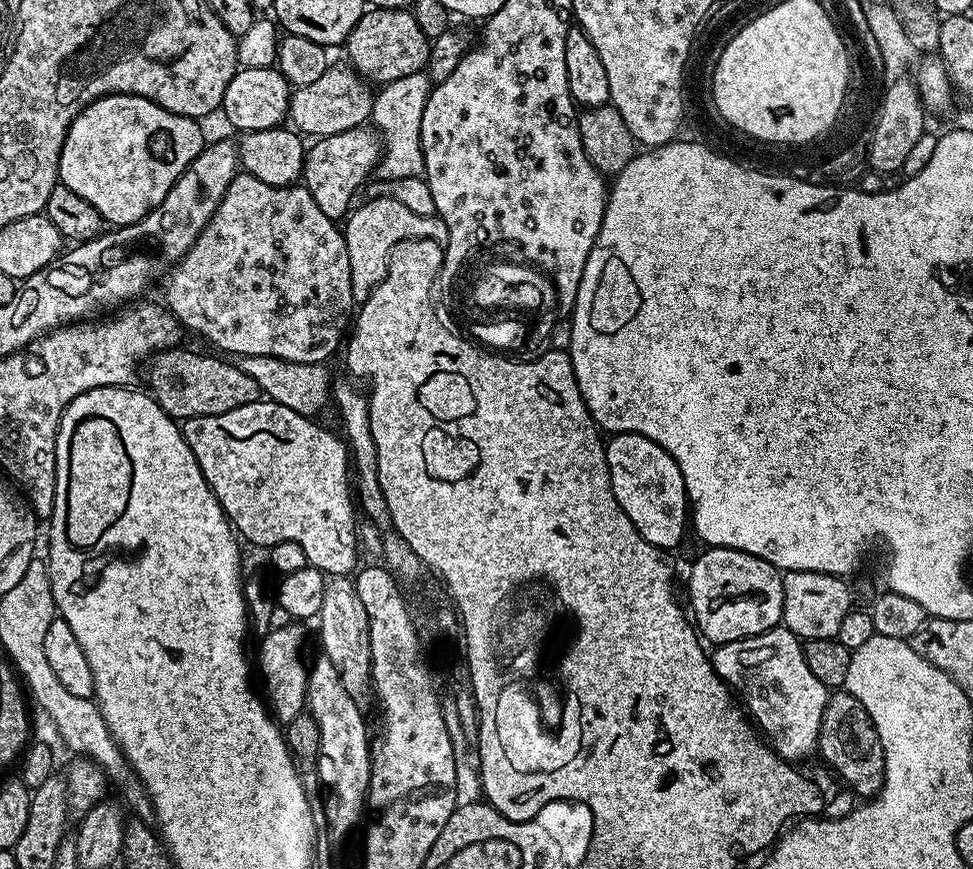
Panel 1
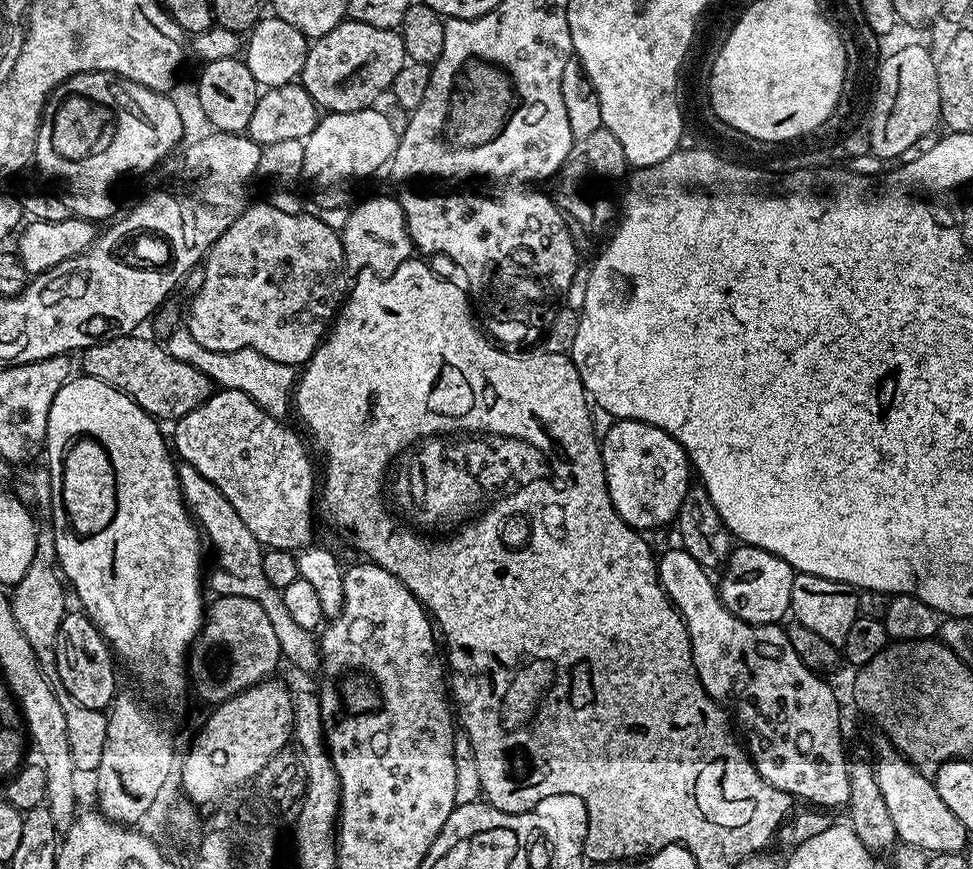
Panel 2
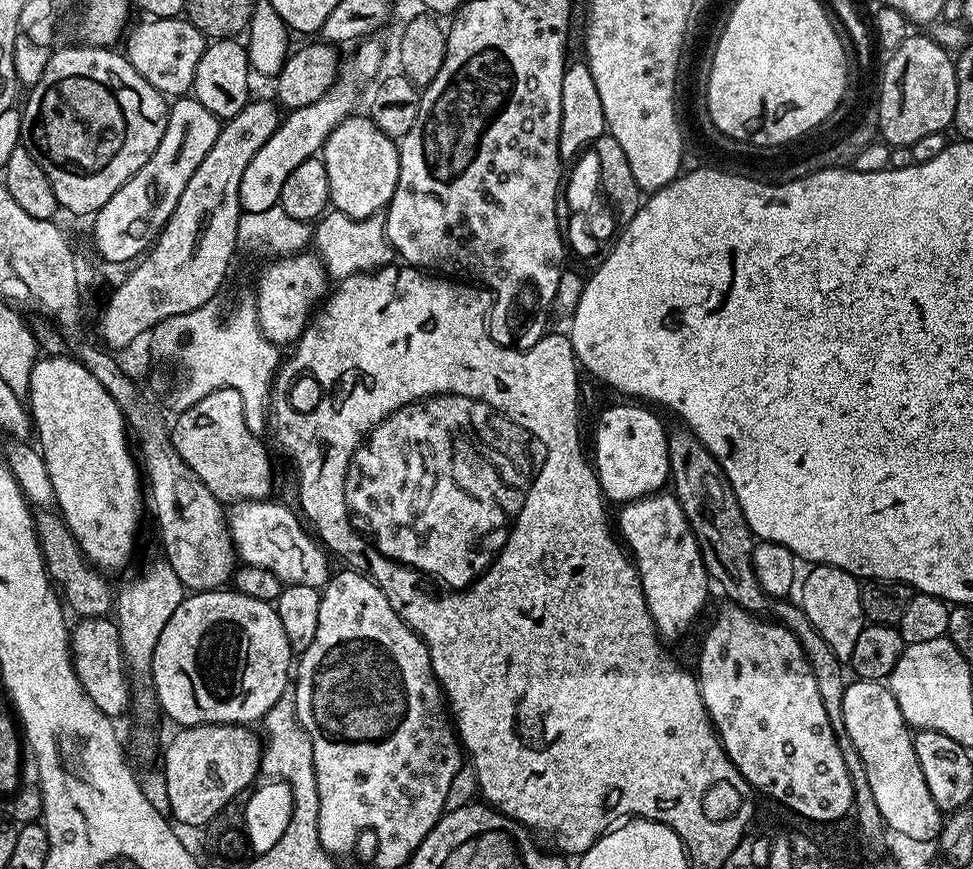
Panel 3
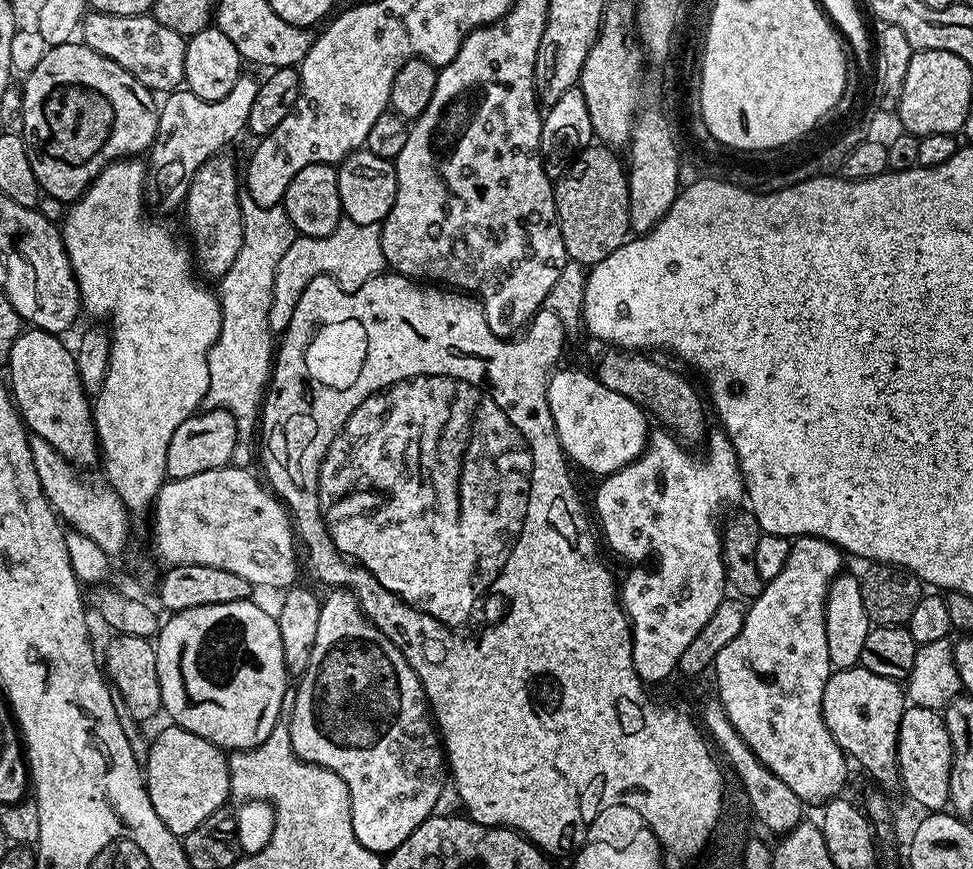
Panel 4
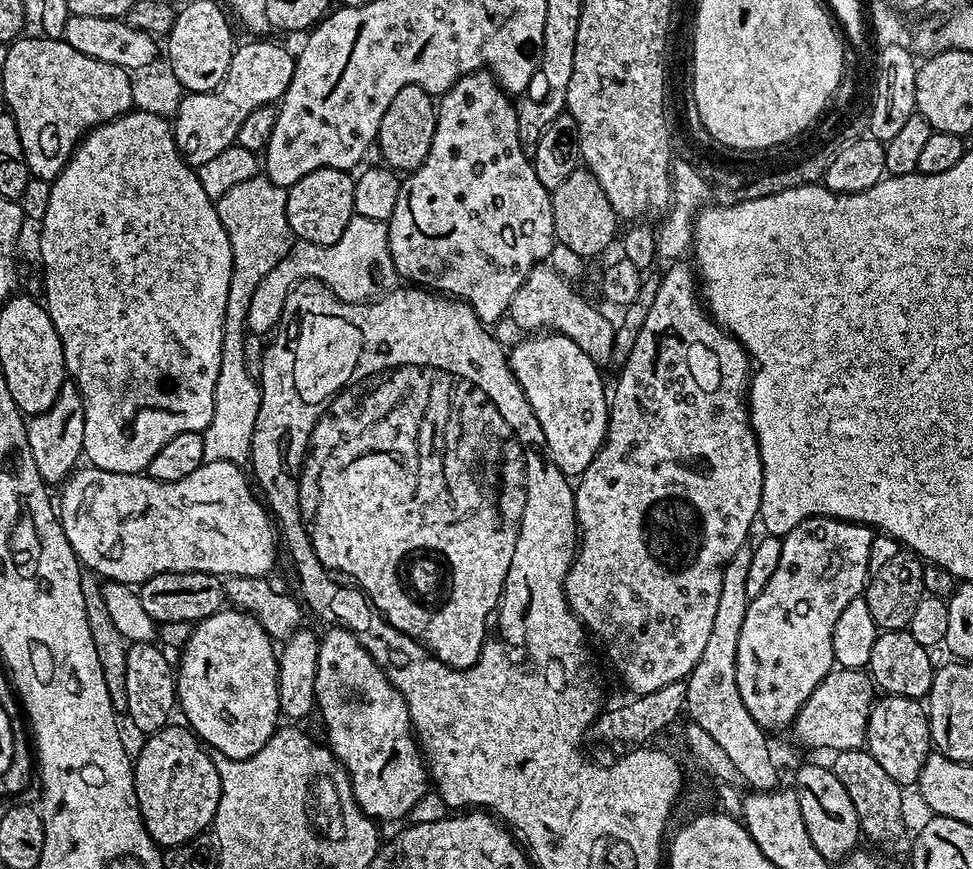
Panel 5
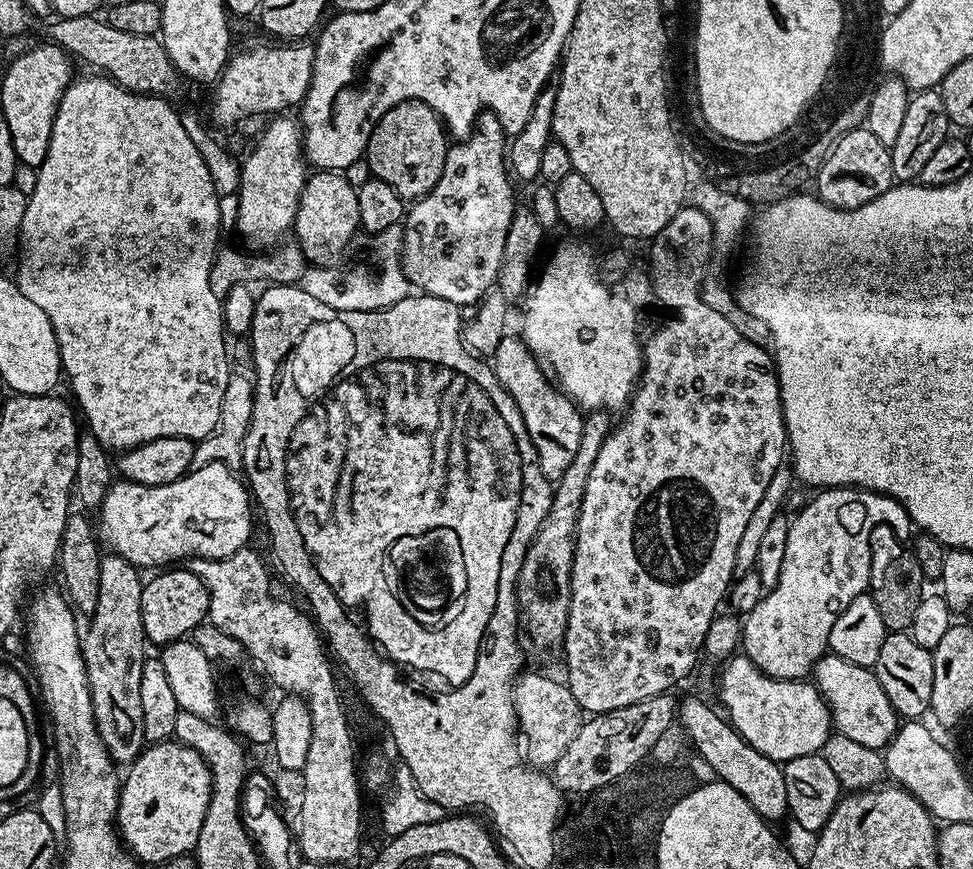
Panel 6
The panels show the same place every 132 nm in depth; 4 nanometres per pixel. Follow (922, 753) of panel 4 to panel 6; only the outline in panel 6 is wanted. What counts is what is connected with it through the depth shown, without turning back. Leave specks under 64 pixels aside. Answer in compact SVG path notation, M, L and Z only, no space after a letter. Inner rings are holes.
M825 654L812 667L810 676L816 689L828 702L828 708L832 712L832 723L839 735L851 738L862 746L881 750L888 747L888 743L896 735L898 713L886 690L882 690L872 668L854 666L854 662L846 662L846 658Z

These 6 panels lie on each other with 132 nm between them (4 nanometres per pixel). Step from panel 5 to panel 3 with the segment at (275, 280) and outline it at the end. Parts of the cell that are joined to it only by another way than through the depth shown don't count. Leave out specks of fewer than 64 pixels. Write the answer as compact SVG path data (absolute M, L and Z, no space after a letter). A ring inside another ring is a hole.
M335 210L325 212L314 224L314 252L324 265L324 271L336 282L345 280L347 276L359 276L389 267L394 260L384 216L380 214L355 220Z

